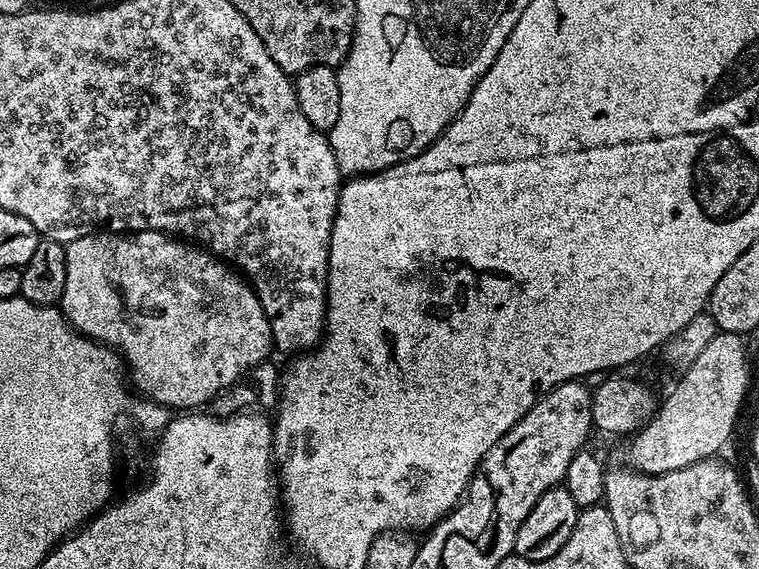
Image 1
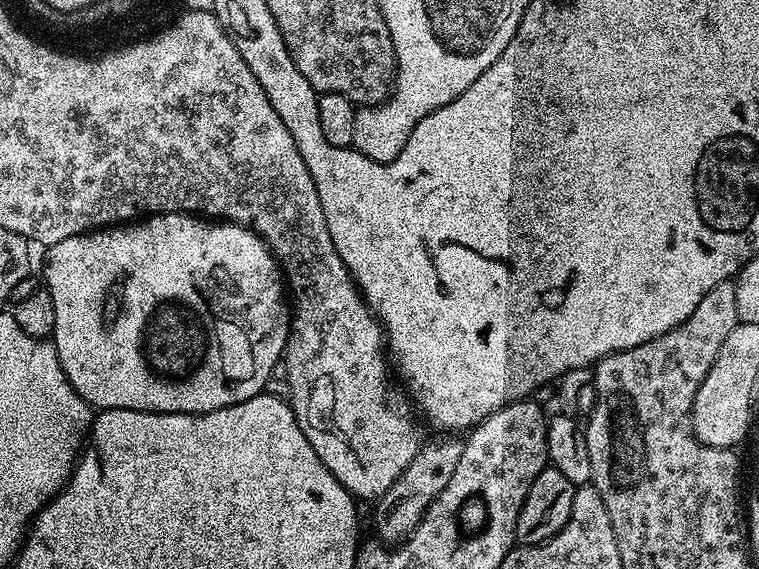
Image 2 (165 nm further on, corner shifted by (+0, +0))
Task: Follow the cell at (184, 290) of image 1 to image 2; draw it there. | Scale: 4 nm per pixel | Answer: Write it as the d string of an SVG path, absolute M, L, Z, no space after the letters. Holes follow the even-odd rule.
M162 212L159 216L149 216L135 222L125 222L119 226L109 226L91 232L83 232L81 236L62 238L62 242L47 245L45 252L48 253L44 256L44 278L42 276L42 284L43 287L47 288L50 298L54 302L54 330L52 331L51 339L55 343L60 365L70 382L70 386L93 409L121 408L122 410L138 410L139 412L213 412L214 410L229 408L238 402L246 402L250 398L261 395L267 389L270 374L274 370L274 366L281 363L284 348L288 345L290 304L286 299L286 284L282 279L280 266L276 263L276 257L268 249L264 240L260 236L257 236L251 228L244 228L241 224L217 222L212 218L201 218L195 214L186 212Z

